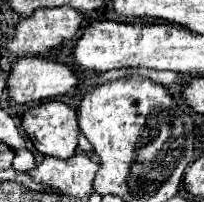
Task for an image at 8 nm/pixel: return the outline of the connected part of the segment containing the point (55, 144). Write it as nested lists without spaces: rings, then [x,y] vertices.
[[[44,102],[30,108],[22,118],[22,128],[44,156],[66,160],[76,152],[78,114],[64,102]]]

